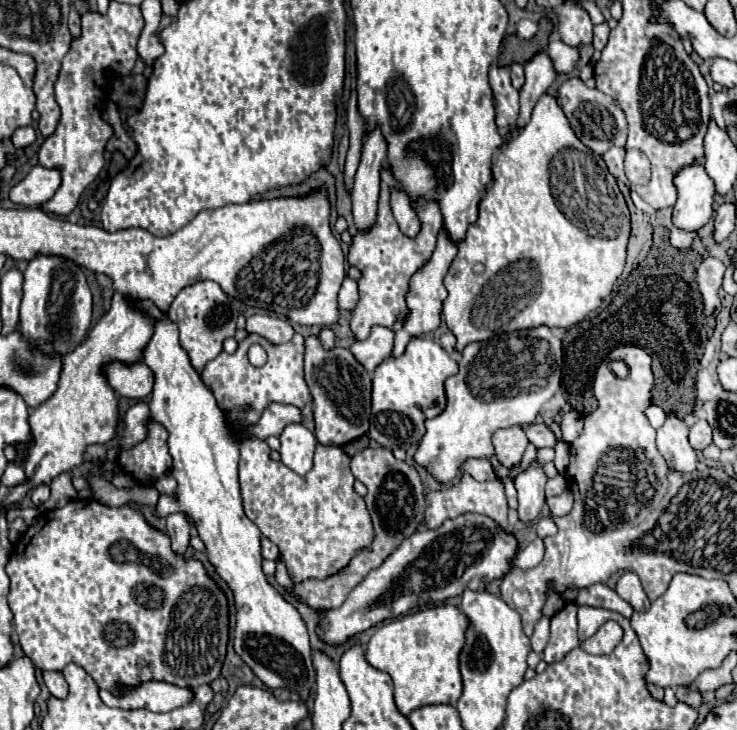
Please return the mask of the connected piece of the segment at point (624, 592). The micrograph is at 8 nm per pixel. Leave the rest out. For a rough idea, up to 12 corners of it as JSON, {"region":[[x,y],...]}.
{"region":[[624,572],[616,592],[638,612],[650,608],[636,572]]}

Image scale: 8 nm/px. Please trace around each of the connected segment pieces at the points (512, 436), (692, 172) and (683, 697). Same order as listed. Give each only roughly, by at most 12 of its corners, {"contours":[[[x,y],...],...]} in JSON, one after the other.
{"contours":[[[522,426],[496,430],[492,444],[502,466],[520,462],[528,446]],[[694,162],[676,172],[674,226],[700,230],[712,218],[716,188]],[[676,688],[676,698],[698,710],[702,696],[696,690]]]}

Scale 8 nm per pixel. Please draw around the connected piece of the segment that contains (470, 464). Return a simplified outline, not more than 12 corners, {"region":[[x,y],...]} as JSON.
{"region":[[490,460],[464,462],[462,470],[474,480],[496,478]]}

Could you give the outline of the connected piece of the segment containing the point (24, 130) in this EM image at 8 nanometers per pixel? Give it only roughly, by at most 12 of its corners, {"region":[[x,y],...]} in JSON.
{"region":[[32,126],[18,128],[12,140],[18,148],[26,148],[36,142]]}

